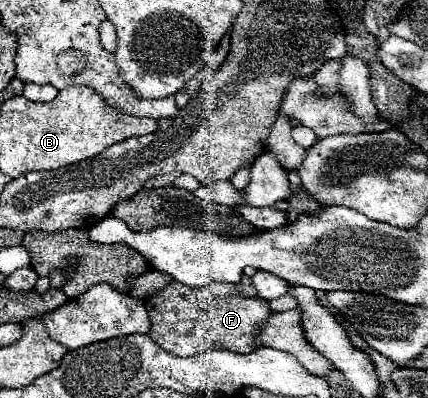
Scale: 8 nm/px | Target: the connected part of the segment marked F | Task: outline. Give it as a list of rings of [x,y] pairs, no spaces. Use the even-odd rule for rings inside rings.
[[[177,281],[157,295],[143,299],[151,317],[149,337],[177,357],[191,357],[205,349],[227,349],[249,353],[257,349],[257,335],[269,321],[269,303],[259,297],[243,297],[233,283],[211,283],[207,287],[187,287]]]

